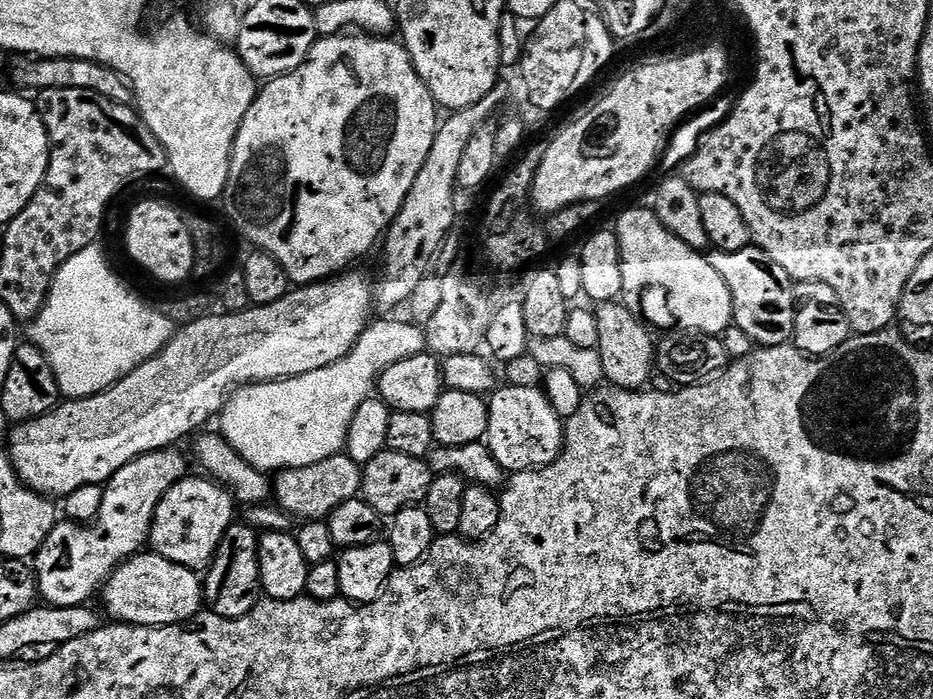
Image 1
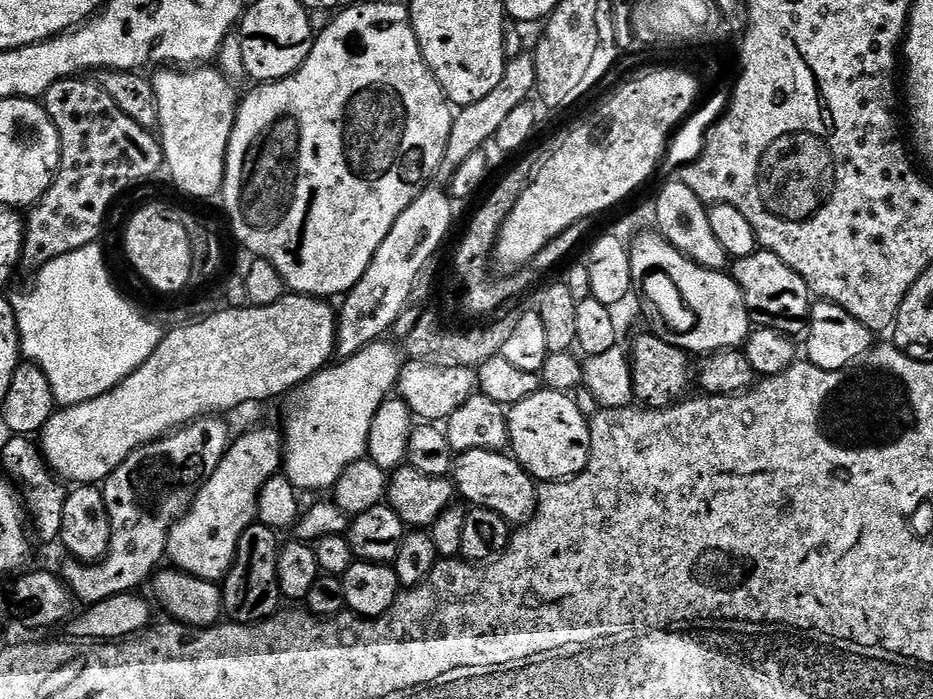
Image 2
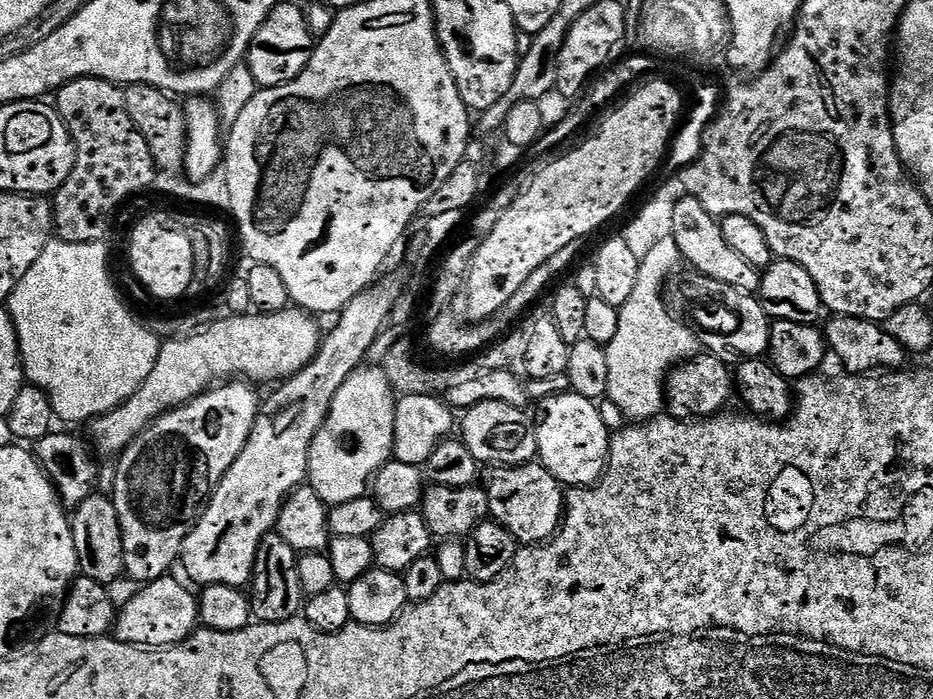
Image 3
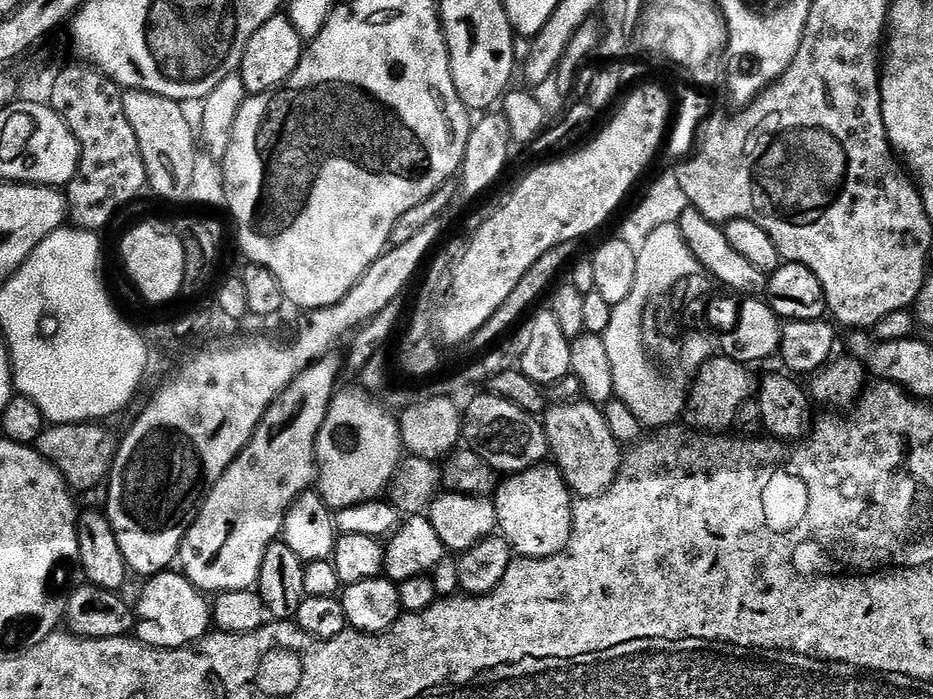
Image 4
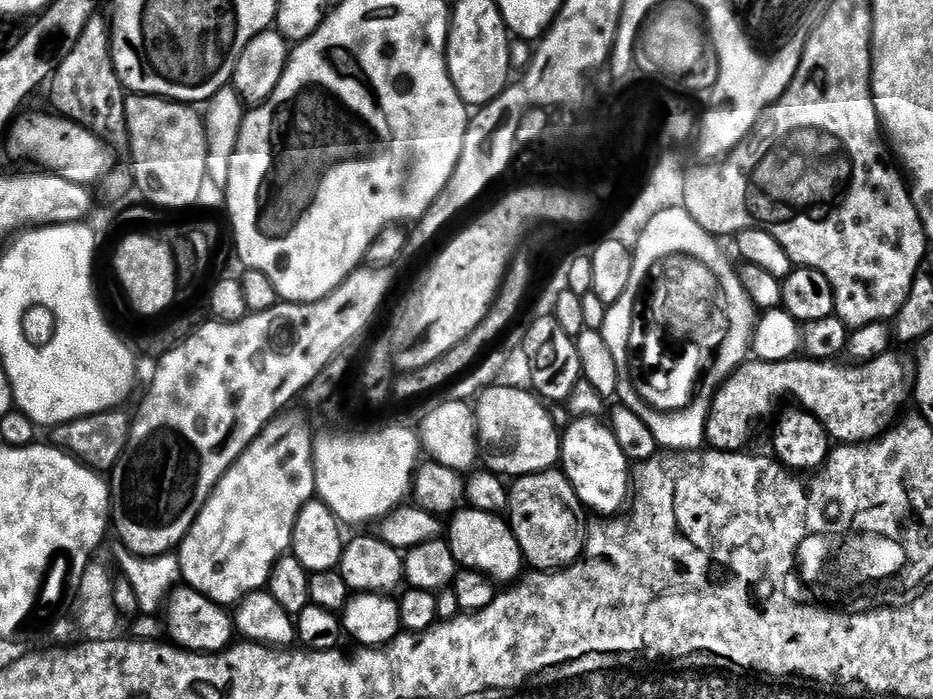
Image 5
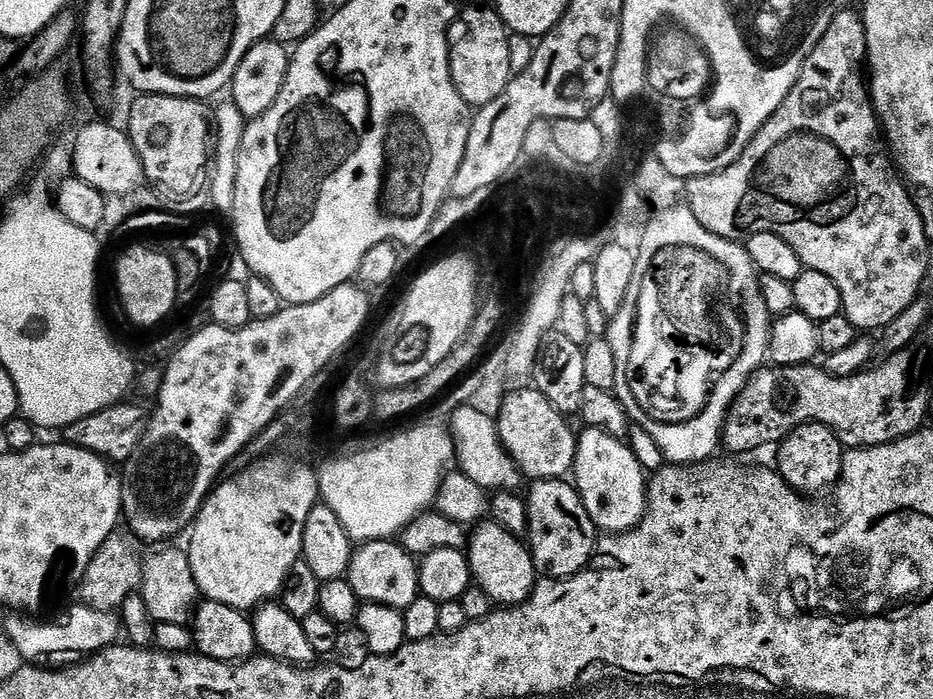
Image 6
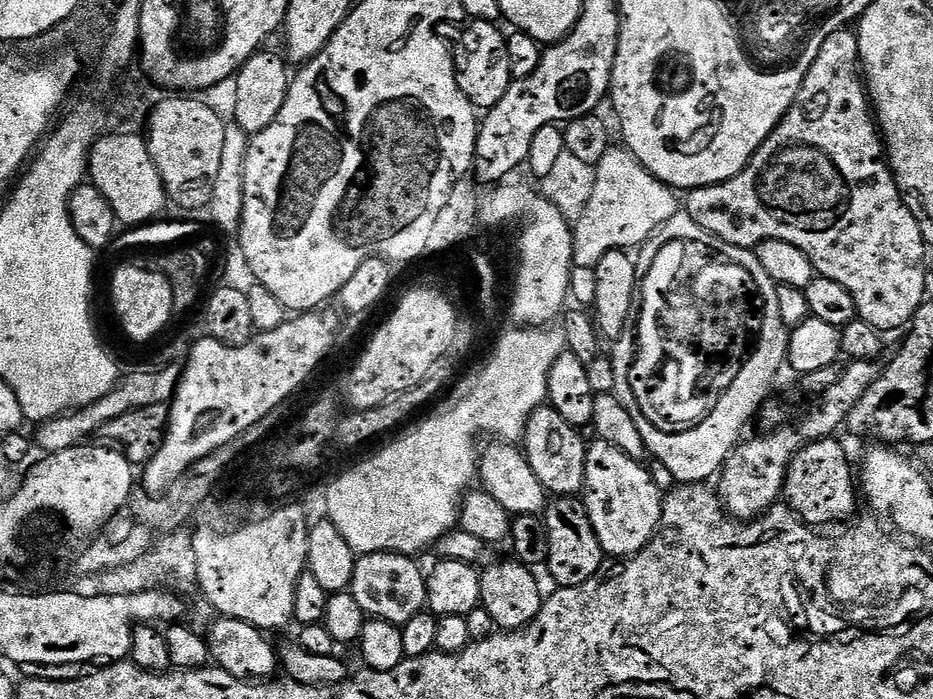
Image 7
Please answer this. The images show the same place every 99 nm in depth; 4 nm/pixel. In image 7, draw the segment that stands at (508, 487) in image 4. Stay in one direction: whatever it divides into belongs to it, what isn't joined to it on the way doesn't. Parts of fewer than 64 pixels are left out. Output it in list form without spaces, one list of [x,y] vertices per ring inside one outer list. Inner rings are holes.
[[[558,496],[549,499],[542,513],[542,519],[549,538],[546,570],[552,575],[553,585],[573,588],[582,586],[582,582],[590,582],[590,578],[601,575],[606,557],[594,534],[588,511],[584,509],[583,499],[576,496]]]

